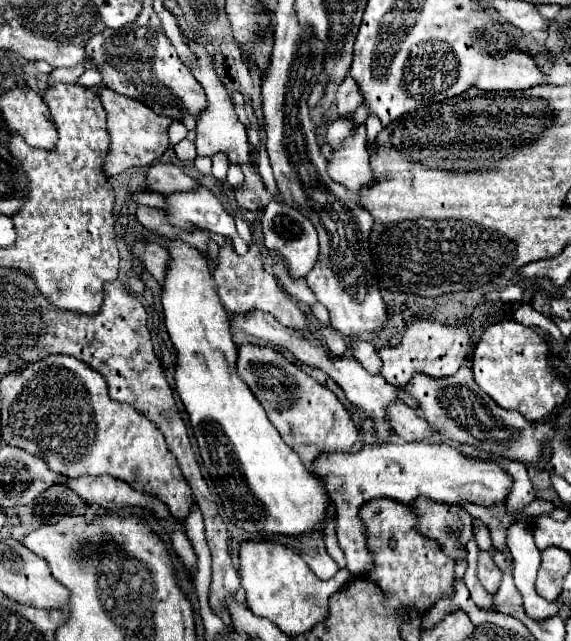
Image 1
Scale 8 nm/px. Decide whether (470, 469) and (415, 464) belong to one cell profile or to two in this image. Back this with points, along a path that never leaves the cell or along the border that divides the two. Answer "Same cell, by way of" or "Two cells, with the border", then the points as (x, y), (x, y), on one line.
Same cell, by way of (442, 467)

